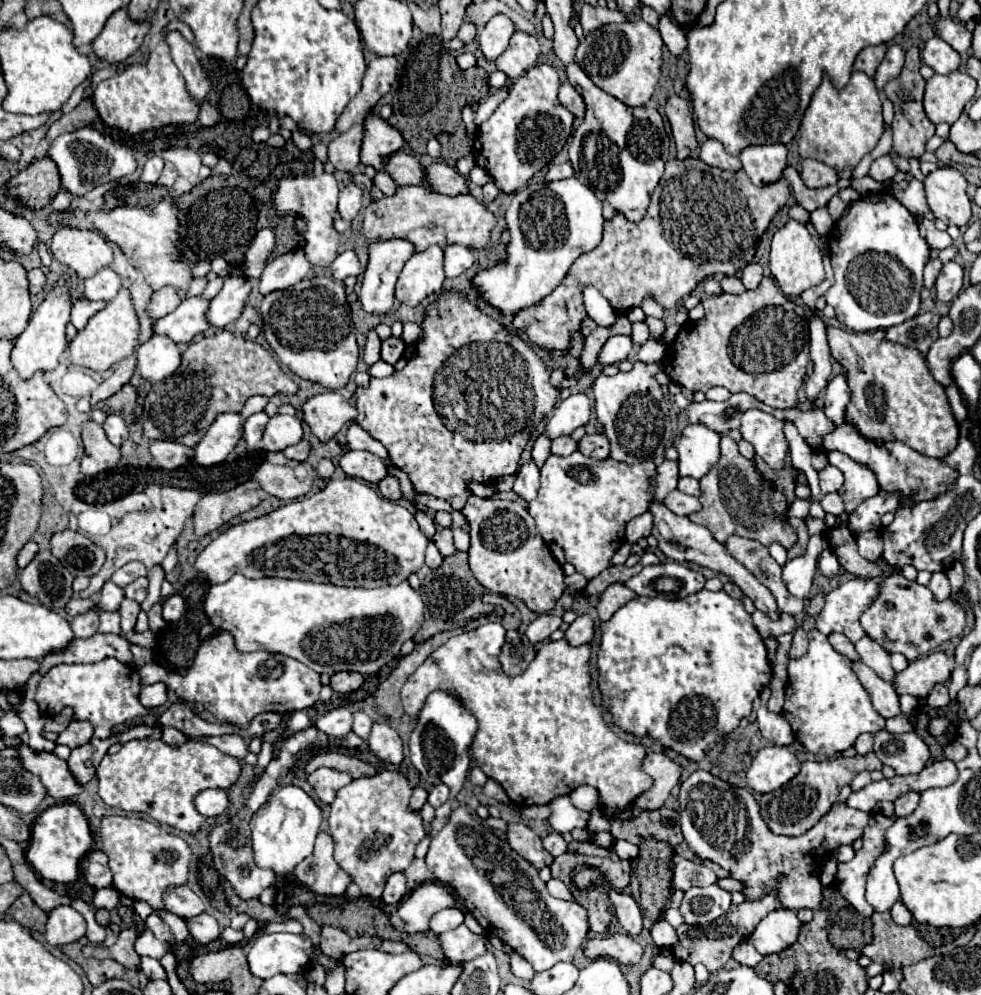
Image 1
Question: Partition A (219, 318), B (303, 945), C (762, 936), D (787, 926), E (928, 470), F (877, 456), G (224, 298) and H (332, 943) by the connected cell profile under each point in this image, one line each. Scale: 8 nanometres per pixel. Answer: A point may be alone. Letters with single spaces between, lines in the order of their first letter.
A G
B
C D
E F
H

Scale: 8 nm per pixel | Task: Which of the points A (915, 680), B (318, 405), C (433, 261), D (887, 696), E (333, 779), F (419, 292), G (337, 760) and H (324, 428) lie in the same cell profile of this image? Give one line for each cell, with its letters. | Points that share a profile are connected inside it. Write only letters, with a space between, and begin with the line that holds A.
A
B H
C F
D
E
G

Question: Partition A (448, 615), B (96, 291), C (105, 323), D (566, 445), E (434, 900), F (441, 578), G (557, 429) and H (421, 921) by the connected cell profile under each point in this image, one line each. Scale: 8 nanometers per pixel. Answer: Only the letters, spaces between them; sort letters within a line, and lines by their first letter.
A F
B
C
D
E H
G

